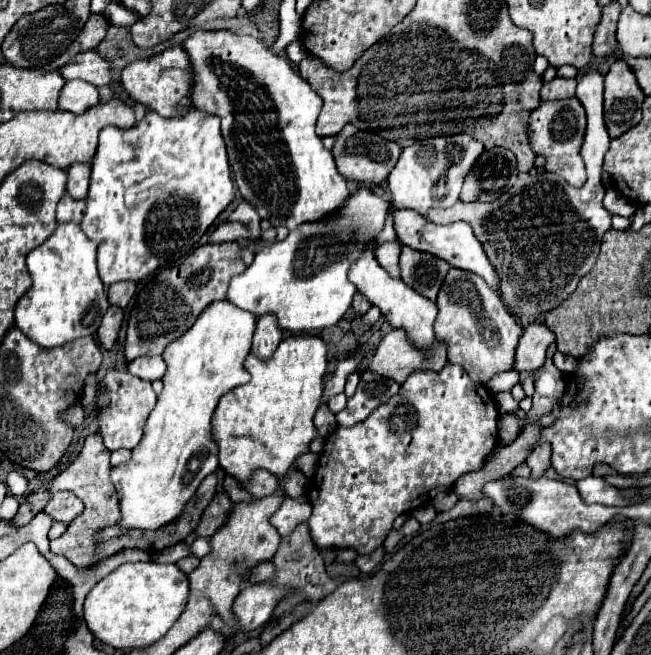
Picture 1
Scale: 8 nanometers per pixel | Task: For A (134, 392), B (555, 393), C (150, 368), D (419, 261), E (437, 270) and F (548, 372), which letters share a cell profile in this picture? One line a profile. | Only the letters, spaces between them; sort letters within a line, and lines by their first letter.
A
B F
C
D E

